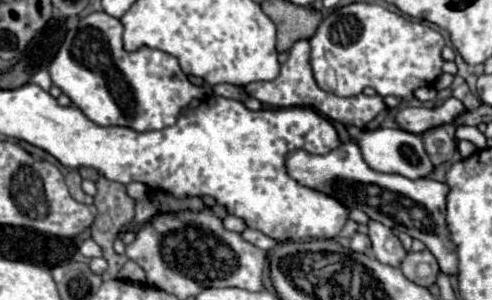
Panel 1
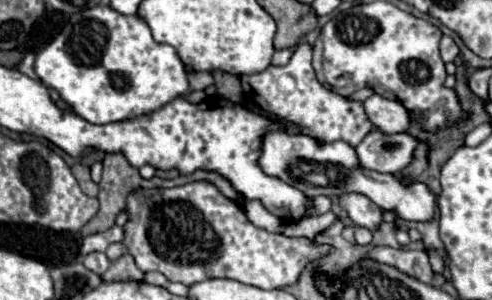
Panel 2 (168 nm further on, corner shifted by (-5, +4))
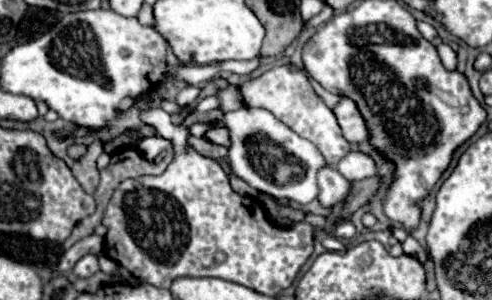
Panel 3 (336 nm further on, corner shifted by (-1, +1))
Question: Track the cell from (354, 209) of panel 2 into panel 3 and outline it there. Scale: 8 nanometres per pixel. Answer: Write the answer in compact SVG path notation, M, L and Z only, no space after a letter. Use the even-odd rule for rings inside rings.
M323 168L319 172L319 202L323 208L343 206L351 194L351 182L343 178L335 168Z

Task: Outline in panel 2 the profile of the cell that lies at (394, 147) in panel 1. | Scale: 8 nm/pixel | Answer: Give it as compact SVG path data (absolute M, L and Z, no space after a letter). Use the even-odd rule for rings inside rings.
M373 129L357 145L355 153L363 169L371 169L379 173L397 173L411 163L415 147L417 141L407 133L383 135L377 129Z

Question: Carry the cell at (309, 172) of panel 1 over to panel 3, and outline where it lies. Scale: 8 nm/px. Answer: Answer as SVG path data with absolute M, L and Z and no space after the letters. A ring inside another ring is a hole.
M241 106L239 110L227 112L223 120L215 122L215 126L225 126L231 130L231 148L229 160L233 172L243 178L249 186L265 192L273 198L289 198L299 204L309 204L319 194L317 172L323 166L329 166L315 144L297 136L291 128L281 124L271 112L263 108ZM265 144L273 152L273 160L265 166ZM273 168L273 178L271 178Z

